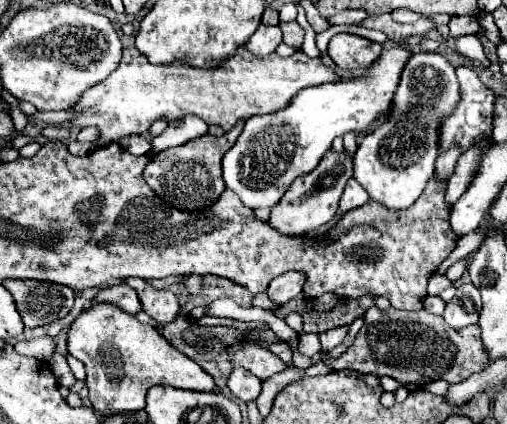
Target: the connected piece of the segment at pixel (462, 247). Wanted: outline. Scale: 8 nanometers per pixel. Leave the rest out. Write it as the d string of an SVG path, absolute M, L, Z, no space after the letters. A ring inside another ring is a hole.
M477 227L473 233L463 235L463 237L459 239L455 251L449 255L449 259L445 259L445 261L437 267L437 271L439 271L439 273L445 273L445 271L455 263L455 261L459 261L461 257L471 255L471 253L479 247L479 241L481 241L481 239L483 239L483 227Z

